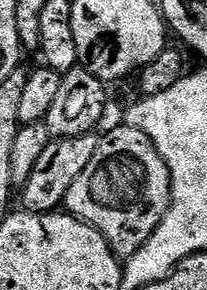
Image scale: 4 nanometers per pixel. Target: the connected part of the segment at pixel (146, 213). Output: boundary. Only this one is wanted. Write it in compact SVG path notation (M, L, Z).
M120 123L116 129L99 137L99 146L97 151L93 151L93 159L89 159L89 167L85 167L81 175L77 175L77 179L69 187L65 202L66 212L78 221L92 225L120 259L132 257L151 238L170 208L171 172L165 159L159 154L149 135L126 123Z

